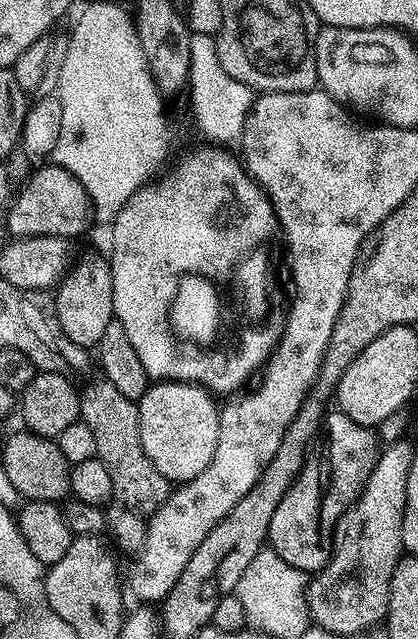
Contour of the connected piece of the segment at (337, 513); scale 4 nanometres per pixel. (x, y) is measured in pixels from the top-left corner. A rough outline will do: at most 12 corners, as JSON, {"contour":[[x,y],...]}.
{"contour":[[329,413],[274,508],[267,540],[294,569],[323,569],[320,500],[338,521],[359,498],[378,439]]}

